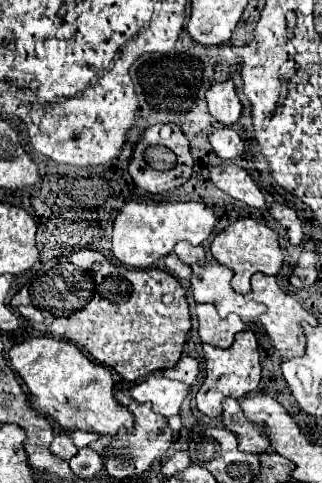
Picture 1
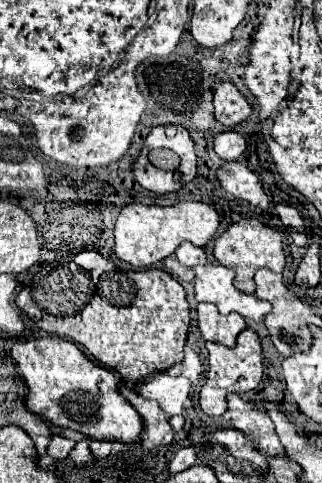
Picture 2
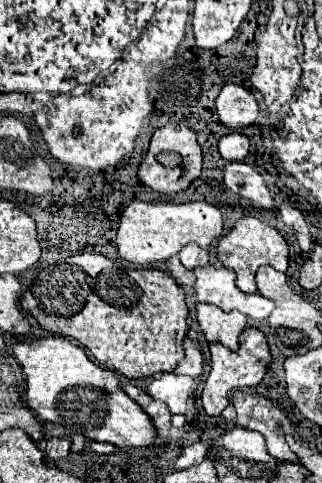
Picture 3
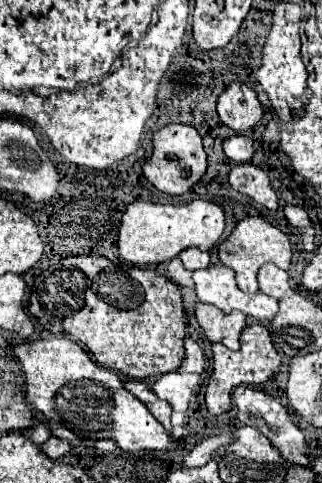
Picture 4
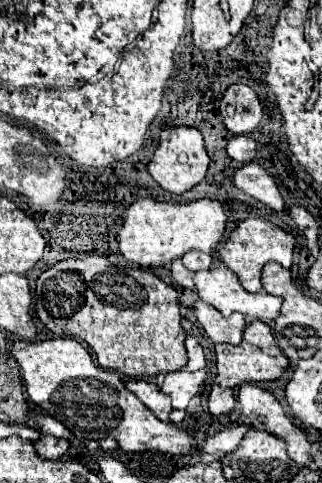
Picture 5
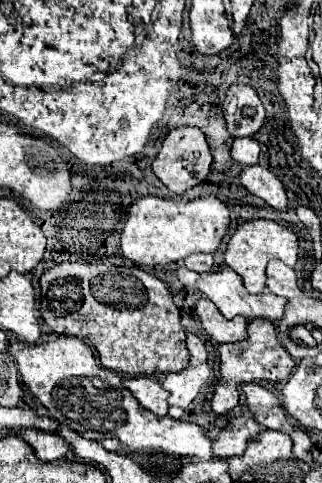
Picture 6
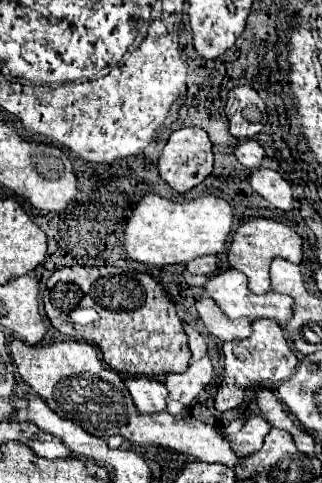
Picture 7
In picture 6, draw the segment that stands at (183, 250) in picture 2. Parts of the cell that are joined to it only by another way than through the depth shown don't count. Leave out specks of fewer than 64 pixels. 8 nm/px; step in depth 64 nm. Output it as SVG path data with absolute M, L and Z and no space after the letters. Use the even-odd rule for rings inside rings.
M196 254L196 256L188 256L188 260L184 260L184 266L188 270L194 270L194 272L210 272L212 266L214 266L214 260L212 260L212 254Z

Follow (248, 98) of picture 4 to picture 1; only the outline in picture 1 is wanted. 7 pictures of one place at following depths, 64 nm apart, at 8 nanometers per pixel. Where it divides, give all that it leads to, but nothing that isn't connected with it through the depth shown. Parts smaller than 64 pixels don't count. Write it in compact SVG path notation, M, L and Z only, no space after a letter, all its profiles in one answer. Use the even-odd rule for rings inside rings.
M232 80L214 84L206 92L206 100L208 100L210 114L218 122L222 122L224 126L232 126L232 124L236 124L240 120L244 106L242 106L242 102L236 96L236 90L234 90Z

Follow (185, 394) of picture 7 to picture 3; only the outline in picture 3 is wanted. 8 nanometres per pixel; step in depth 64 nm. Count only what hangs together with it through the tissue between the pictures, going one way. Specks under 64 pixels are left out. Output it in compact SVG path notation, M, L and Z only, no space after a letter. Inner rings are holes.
M160 374L156 376L148 386L146 392L168 404L172 414L184 414L186 412L186 402L190 398L190 394L194 394L198 386L198 380L192 376L182 376L182 374Z

